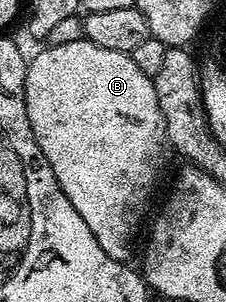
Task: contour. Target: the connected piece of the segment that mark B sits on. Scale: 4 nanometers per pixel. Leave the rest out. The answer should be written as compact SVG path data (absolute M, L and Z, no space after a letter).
M87 42L47 45L26 67L26 111L36 144L48 160L64 196L80 212L100 248L118 262L126 262L130 241L138 234L138 221L146 210L150 189L162 170L162 153L168 150L166 125L156 100L154 79L149 78L124 52L112 52Z

